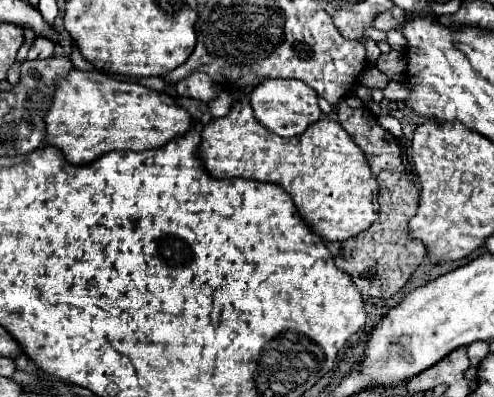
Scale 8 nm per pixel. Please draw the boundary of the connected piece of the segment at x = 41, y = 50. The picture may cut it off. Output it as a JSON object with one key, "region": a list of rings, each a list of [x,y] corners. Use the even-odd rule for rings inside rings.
{"region":[[[35,38],[31,48],[29,48],[29,54],[27,58],[29,60],[41,60],[41,58],[49,58],[53,56],[53,48],[55,44],[51,40],[45,40],[45,38]]]}

